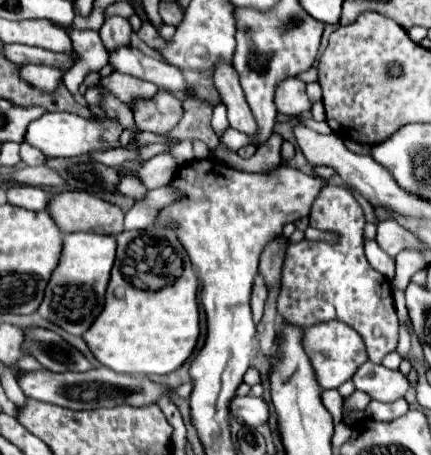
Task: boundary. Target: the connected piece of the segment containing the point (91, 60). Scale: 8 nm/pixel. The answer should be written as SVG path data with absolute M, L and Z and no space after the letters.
M71 30L69 32L71 36L71 42L73 42L73 48L75 52L81 56L81 60L75 64L73 70L67 72L65 76L65 86L67 90L73 94L73 97L77 103L82 106L88 107L88 103L84 96L79 94L79 86L83 82L83 78L89 74L89 72L99 72L105 64L107 64L107 50L105 46L101 44L101 38L99 38L99 32L79 32L79 30Z

